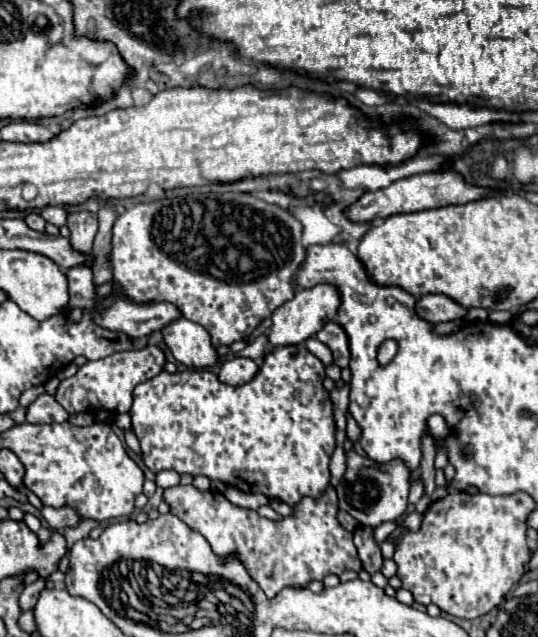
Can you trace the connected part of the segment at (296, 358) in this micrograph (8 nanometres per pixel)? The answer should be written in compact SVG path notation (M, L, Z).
M296 344L296 346L280 346L276 348L274 352L266 354L264 356L264 362L258 370L258 374L242 384L242 386L228 386L228 384L222 384L218 380L218 376L210 370L184 370L184 372L160 372L156 378L150 378L148 382L142 382L140 386L136 386L134 390L134 402L132 402L132 408L130 408L130 418L132 418L132 430L136 434L136 438L140 440L140 448L142 448L142 460L144 464L154 472L162 472L162 470L174 470L178 472L180 476L182 474L190 474L190 476L206 476L208 480L220 480L224 482L226 486L234 486L234 488L240 488L244 492L260 492L268 498L276 498L276 500L282 500L286 502L288 506L296 506L302 498L314 498L318 500L324 490L330 486L330 456L336 448L336 422L334 422L334 410L332 410L332 400L330 400L330 394L328 390L324 388L324 364L308 352L308 348L304 348L304 344Z

